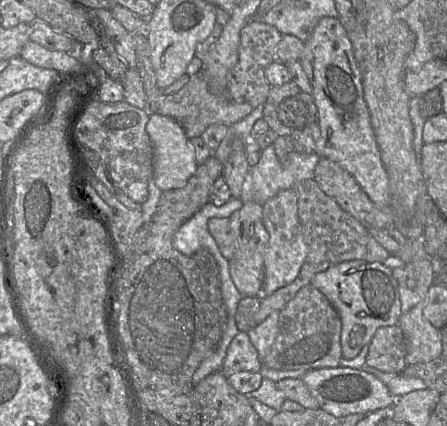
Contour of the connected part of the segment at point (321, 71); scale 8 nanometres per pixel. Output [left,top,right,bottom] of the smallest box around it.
[300,17,391,207]

